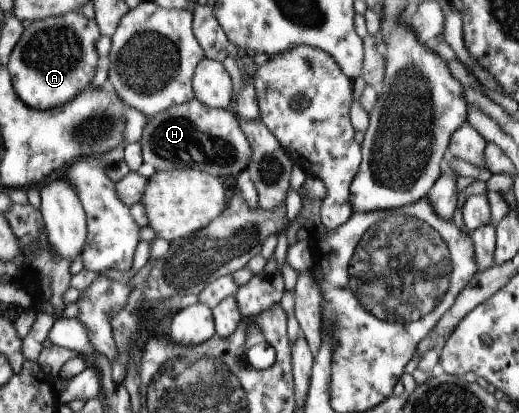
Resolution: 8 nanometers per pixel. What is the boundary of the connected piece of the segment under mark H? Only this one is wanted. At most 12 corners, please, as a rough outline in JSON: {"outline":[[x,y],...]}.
{"outline":[[194,98],[147,118],[155,171],[199,170],[228,182],[250,145],[232,109]]}

